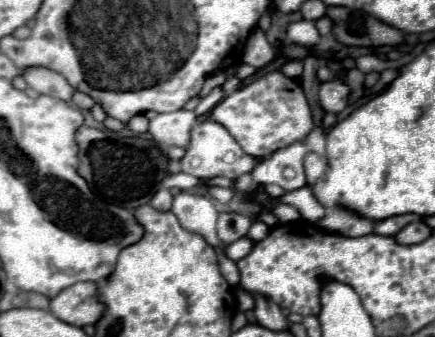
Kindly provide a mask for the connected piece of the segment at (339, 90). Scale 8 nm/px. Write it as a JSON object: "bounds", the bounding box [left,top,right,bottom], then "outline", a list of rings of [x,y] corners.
{"bounds":[319,81,349,113],"outline":[[[341,81],[321,83],[321,87],[319,87],[319,99],[321,99],[321,107],[323,107],[325,111],[341,113],[341,111],[347,107],[349,87],[343,85]]]}

